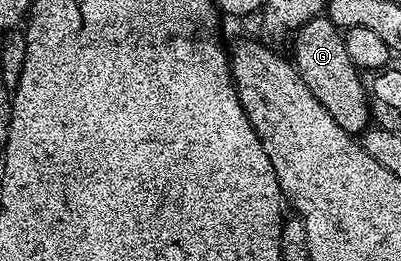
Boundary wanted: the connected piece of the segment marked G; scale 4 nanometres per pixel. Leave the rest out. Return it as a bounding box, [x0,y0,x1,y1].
[293,17,373,136]

